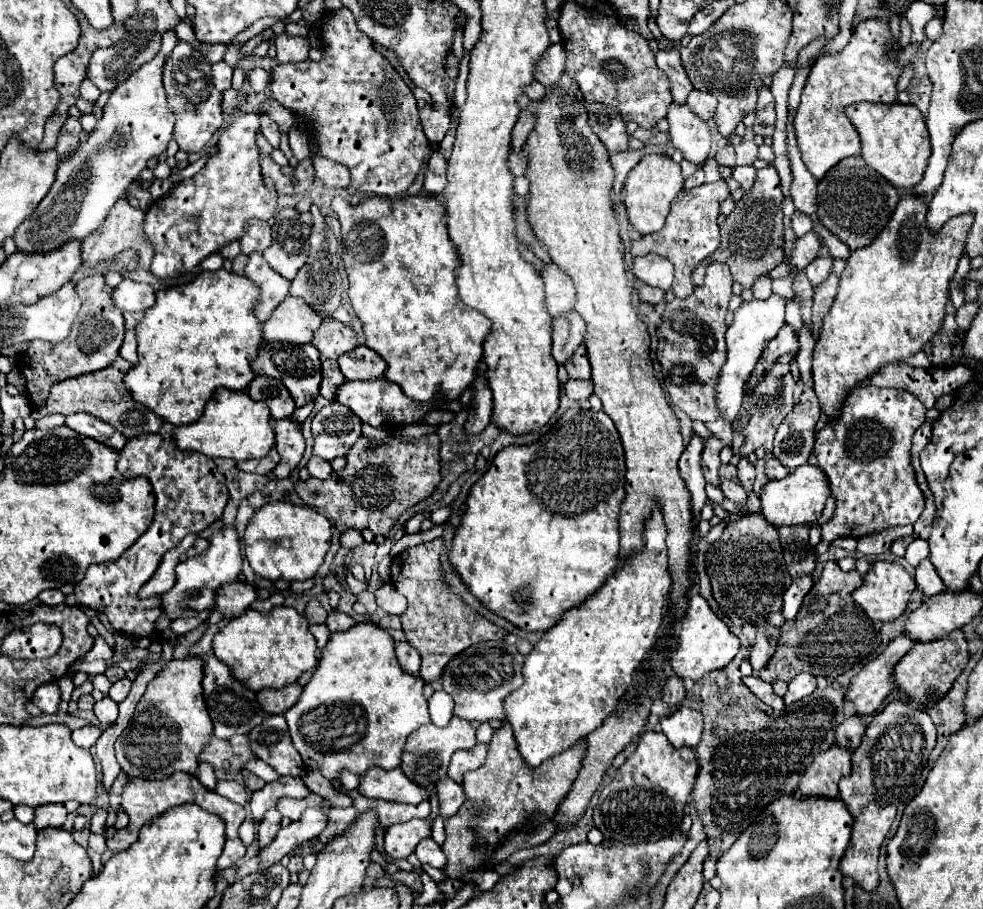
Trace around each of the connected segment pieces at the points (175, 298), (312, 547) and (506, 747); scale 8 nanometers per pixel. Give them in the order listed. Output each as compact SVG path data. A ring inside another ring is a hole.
M220 268L216 272L202 272L200 276L196 276L196 280L192 280L186 286L174 286L174 288L166 288L166 290L156 292L156 304L146 310L144 318L136 326L138 364L132 366L128 370L128 374L124 376L124 386L130 392L130 396L136 402L144 404L148 410L152 410L156 416L160 416L164 422L170 422L174 426L184 426L184 424L196 422L202 416L206 402L212 398L212 394L216 392L218 386L228 386L230 390L244 390L252 382L252 378L254 378L254 372L252 372L252 366L250 366L250 356L256 354L256 350L258 350L256 346L262 342L262 324L254 316L254 304L256 304L258 298L260 298L260 290L258 290L258 286L254 282L250 282L246 276L238 276L234 272L226 272L224 268Z
M268 502L254 512L244 534L244 554L252 570L266 580L314 578L330 548L330 522L324 514L290 502Z
M504 720L502 728L492 734L486 762L478 770L464 774L462 782L466 794L464 806L444 824L446 842L442 850L448 856L448 868L456 866L462 868L468 864L482 866L484 862L482 856L486 854L488 858L490 854L493 855L498 845L512 830L526 825L526 822L532 818L536 820L550 818L556 812L562 798L570 792L578 776L580 760L584 760L584 748L586 748L586 738L580 744L576 744L576 748L568 748L568 752L544 760L540 768L528 768L528 764L524 764L524 758L516 748L512 726L508 724L508 720Z

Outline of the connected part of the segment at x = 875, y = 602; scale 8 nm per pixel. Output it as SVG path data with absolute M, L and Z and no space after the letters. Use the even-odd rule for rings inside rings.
M874 562L870 566L868 574L864 576L862 586L856 588L856 592L852 592L852 598L856 600L856 604L860 604L860 608L868 614L870 620L890 622L890 620L896 620L898 616L902 616L914 588L916 588L914 578L900 564L896 564L896 562Z

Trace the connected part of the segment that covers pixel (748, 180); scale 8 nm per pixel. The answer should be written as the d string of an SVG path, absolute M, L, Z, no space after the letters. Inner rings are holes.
M740 166L740 168L734 168L732 176L738 180L738 184L740 184L744 190L750 190L752 184L754 184L754 178L756 178L756 168L754 168L754 166Z

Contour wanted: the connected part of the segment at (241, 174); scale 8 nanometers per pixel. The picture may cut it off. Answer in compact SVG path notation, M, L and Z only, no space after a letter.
M244 114L220 134L220 152L192 178L178 182L172 194L158 198L146 212L144 232L154 246L150 272L158 278L176 278L192 272L206 256L224 244L240 240L248 218L270 220L276 212L276 190L266 188L260 174L256 132L258 114Z

